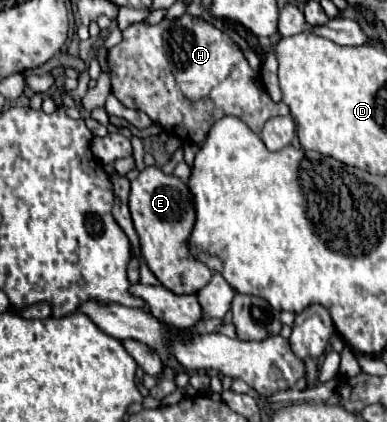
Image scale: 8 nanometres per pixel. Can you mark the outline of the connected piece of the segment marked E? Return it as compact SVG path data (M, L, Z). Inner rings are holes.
M146 167L132 179L130 213L140 237L142 255L156 279L178 295L198 293L212 277L212 271L198 263L188 251L188 237L194 225L194 203L184 181L164 175L158 167Z

